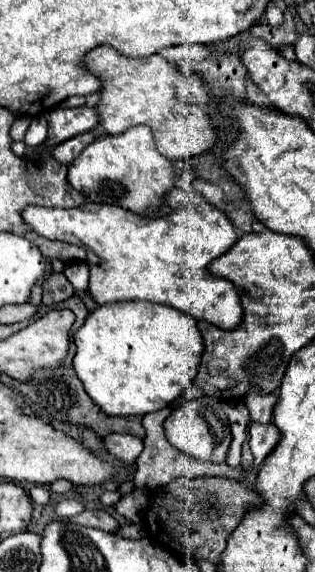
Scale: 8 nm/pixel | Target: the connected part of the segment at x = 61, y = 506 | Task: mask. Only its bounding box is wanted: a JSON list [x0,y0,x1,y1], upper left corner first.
[55,497,85,519]

